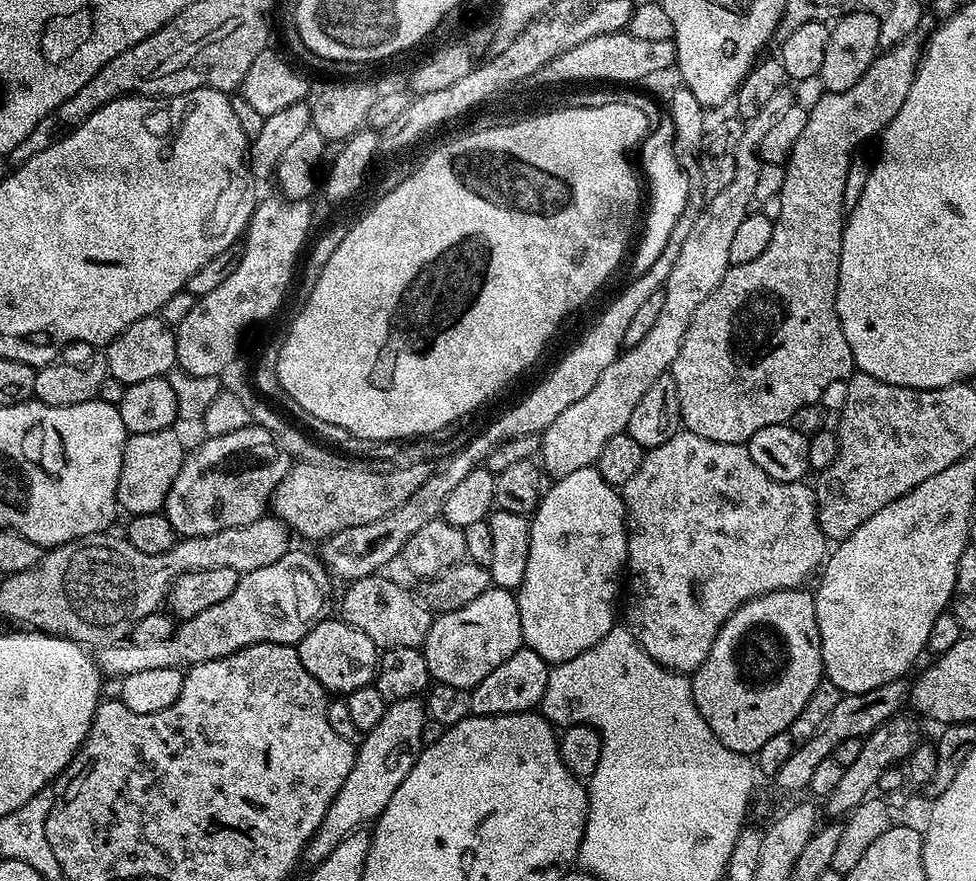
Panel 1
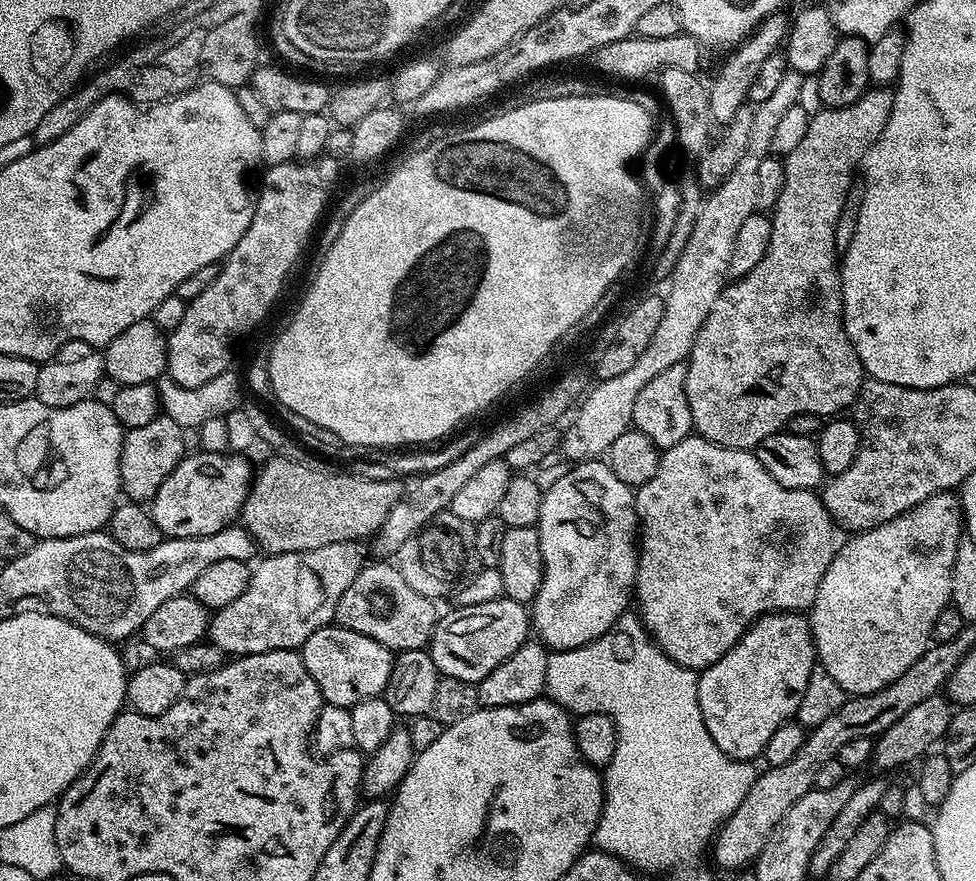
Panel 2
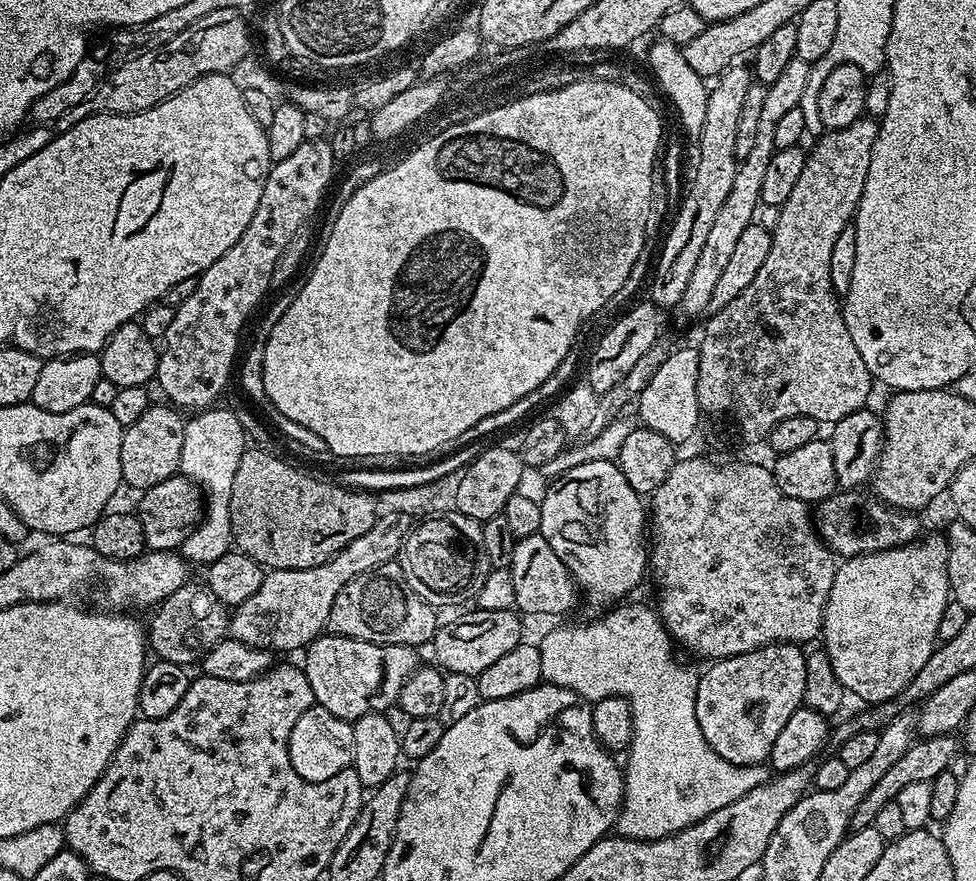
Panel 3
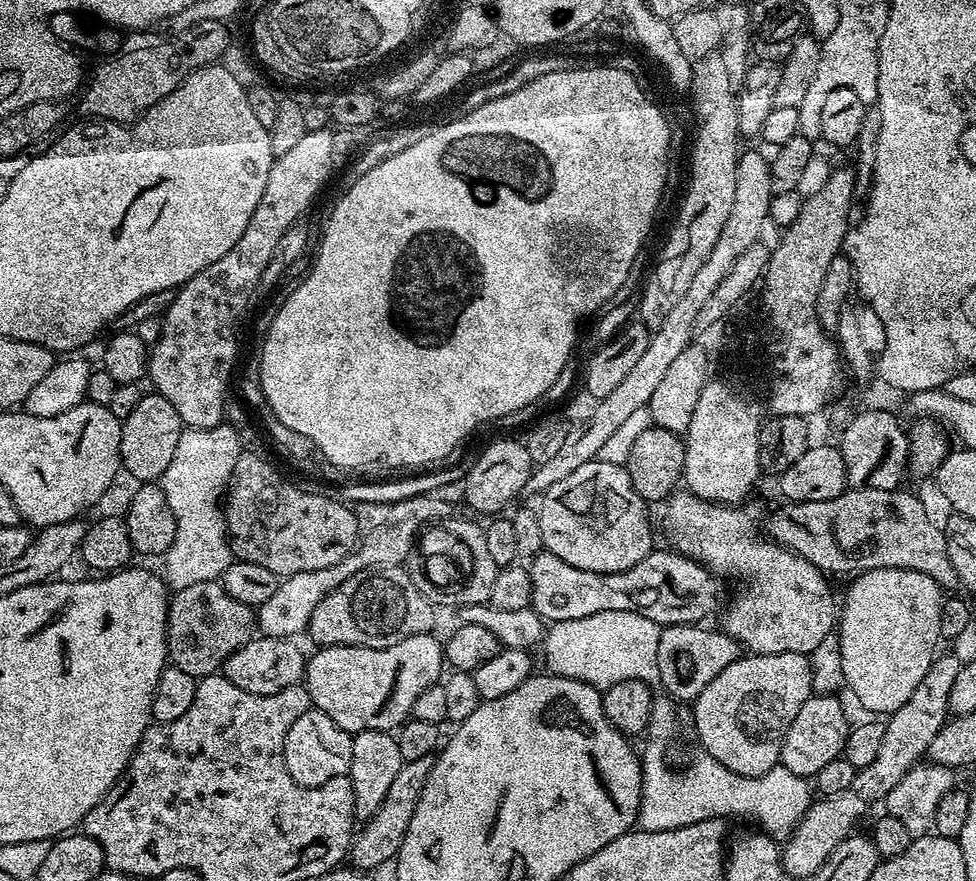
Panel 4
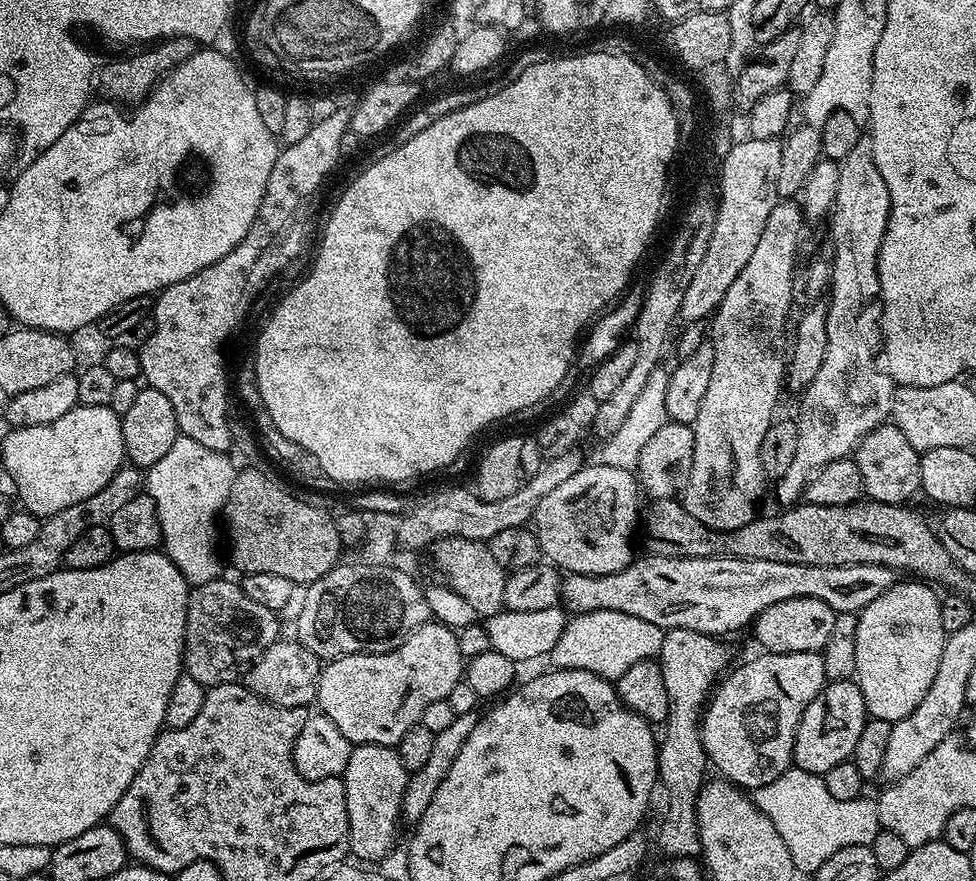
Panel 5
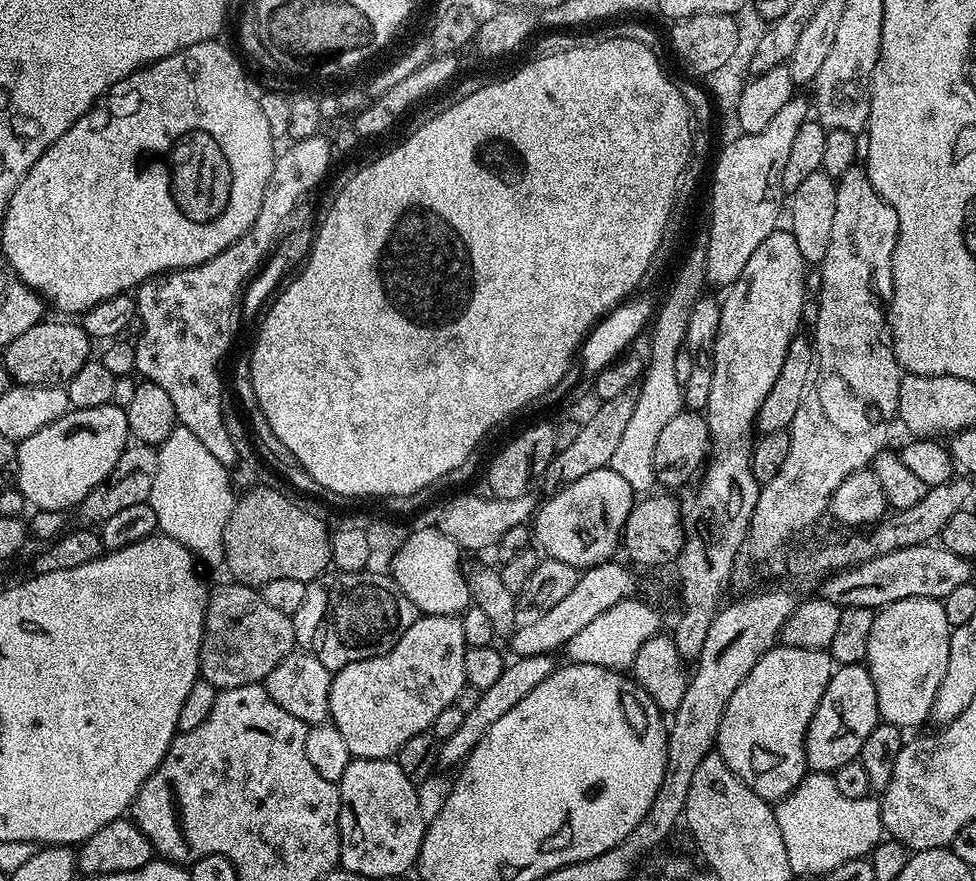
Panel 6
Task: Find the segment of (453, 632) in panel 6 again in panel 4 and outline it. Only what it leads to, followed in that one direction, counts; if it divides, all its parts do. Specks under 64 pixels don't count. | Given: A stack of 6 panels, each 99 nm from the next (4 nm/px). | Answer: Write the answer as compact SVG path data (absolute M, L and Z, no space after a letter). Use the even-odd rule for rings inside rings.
M423 632L389 648L341 644L317 647L316 653L307 657L302 681L312 699L312 707L326 713L342 730L353 734L366 730L392 732L399 729L411 717L418 694L437 683L445 671L444 649L441 641L434 637Z

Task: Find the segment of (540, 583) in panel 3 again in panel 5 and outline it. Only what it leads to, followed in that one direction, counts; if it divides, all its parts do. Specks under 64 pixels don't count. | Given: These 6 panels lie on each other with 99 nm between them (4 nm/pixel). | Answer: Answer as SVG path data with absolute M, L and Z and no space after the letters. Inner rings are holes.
M644 554L644 557L633 559L632 563L625 566L621 572L614 574L602 574L601 576L583 576L577 572L565 575L560 582L560 599L563 607L569 613L579 614L582 612L597 612L598 610L618 610L622 614L634 614L634 618L642 618L645 622L654 622L654 626L662 629L669 628L685 628L686 630L694 630L701 632L707 636L715 636L724 638L727 632L736 632L739 628L744 628L753 623L754 617L762 614L762 610L766 610L770 606L774 606L783 600L790 598L800 598L806 596L808 598L818 598L818 602L826 602L826 606L830 606L830 610L834 613L838 612L855 612L859 614L863 608L868 606L874 598L878 598L886 590L890 590L890 586L898 583L898 573L894 568L887 568L881 564L847 564L846 566L810 566L809 564L795 564L794 562L770 562L769 560L747 560L741 556L703 556L702 558L686 558L685 556L658 556L655 554Z

